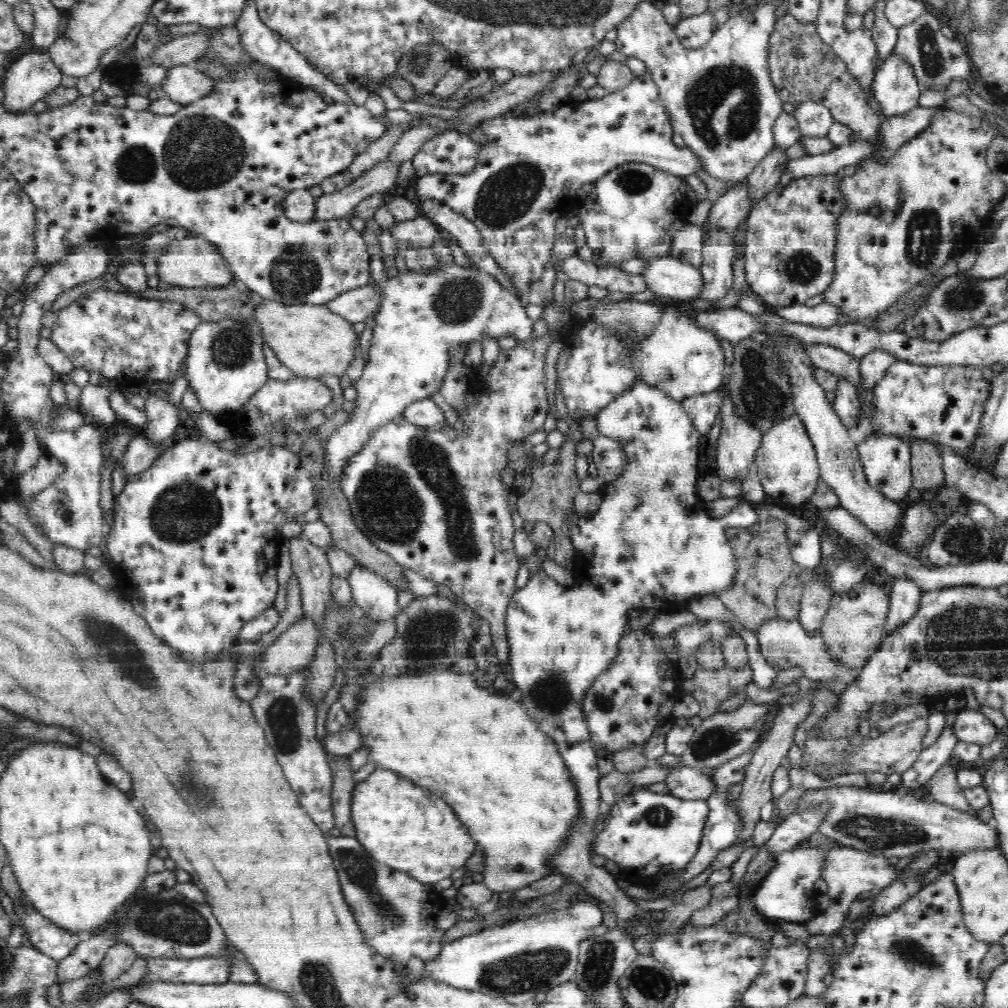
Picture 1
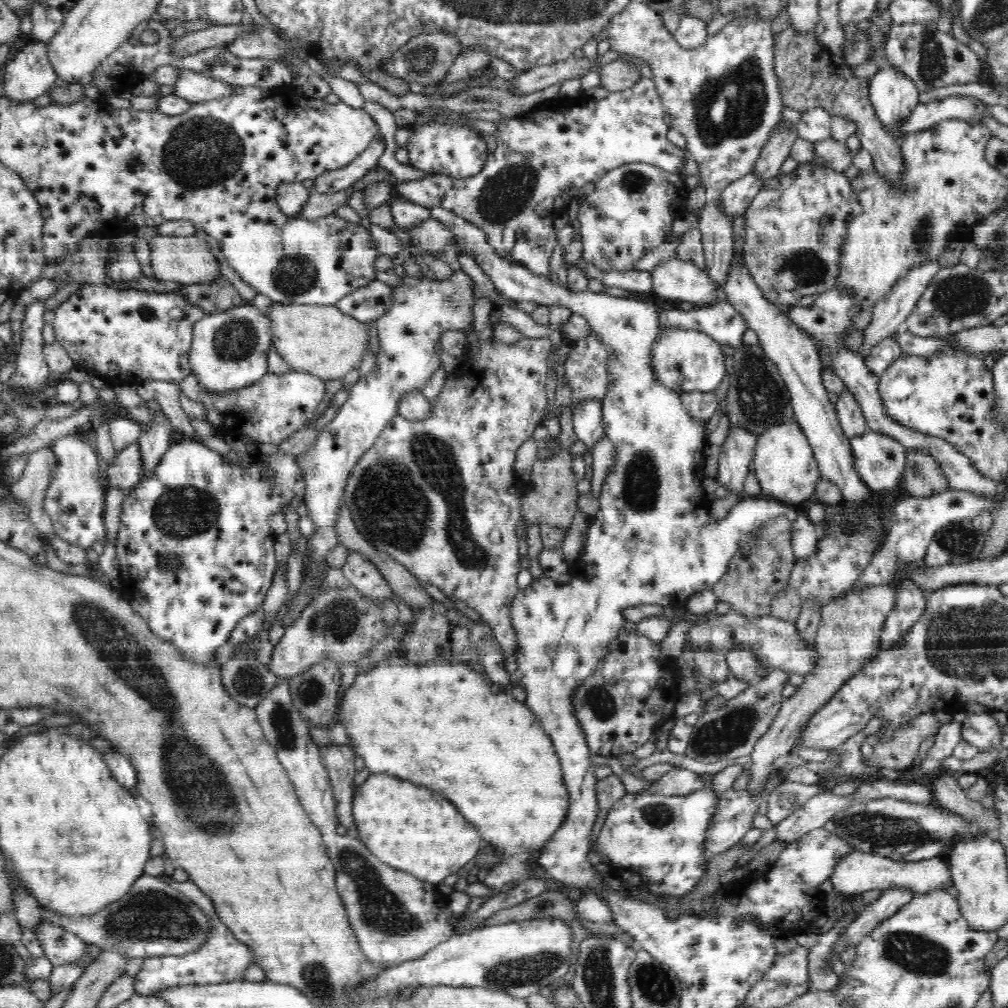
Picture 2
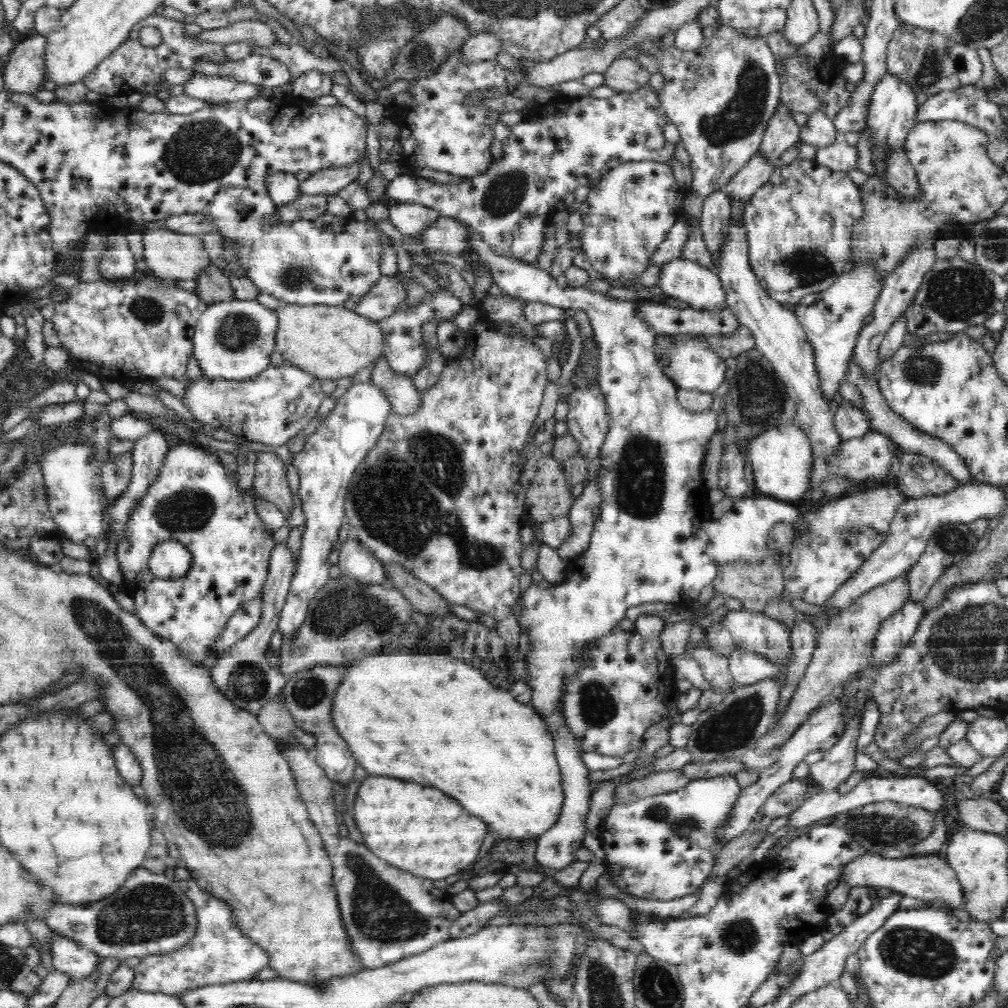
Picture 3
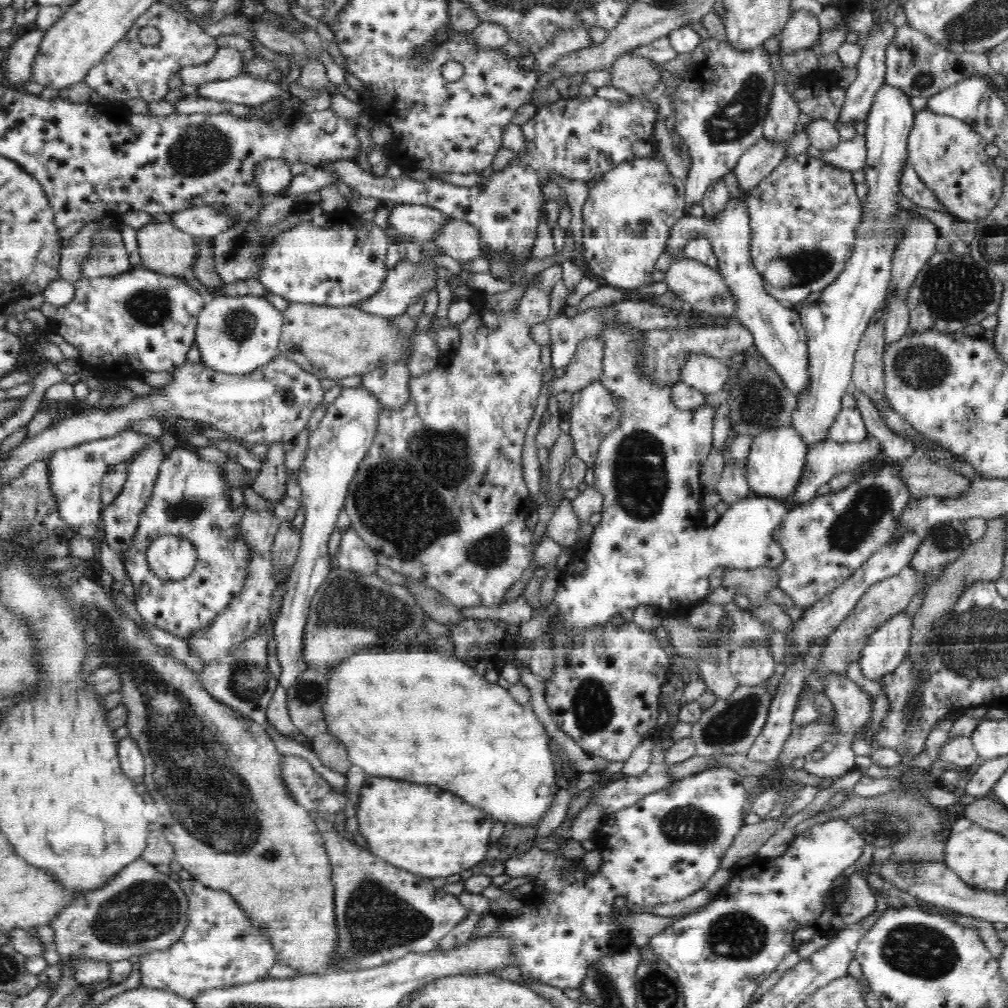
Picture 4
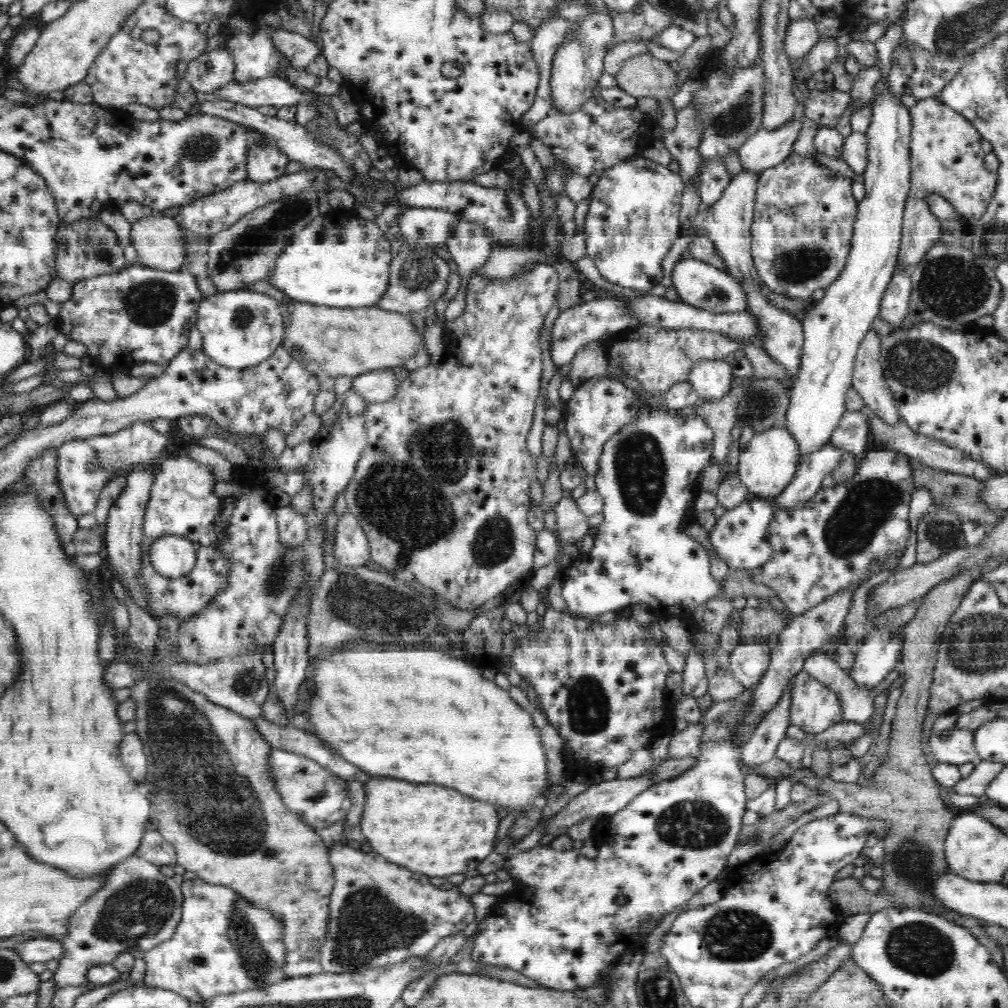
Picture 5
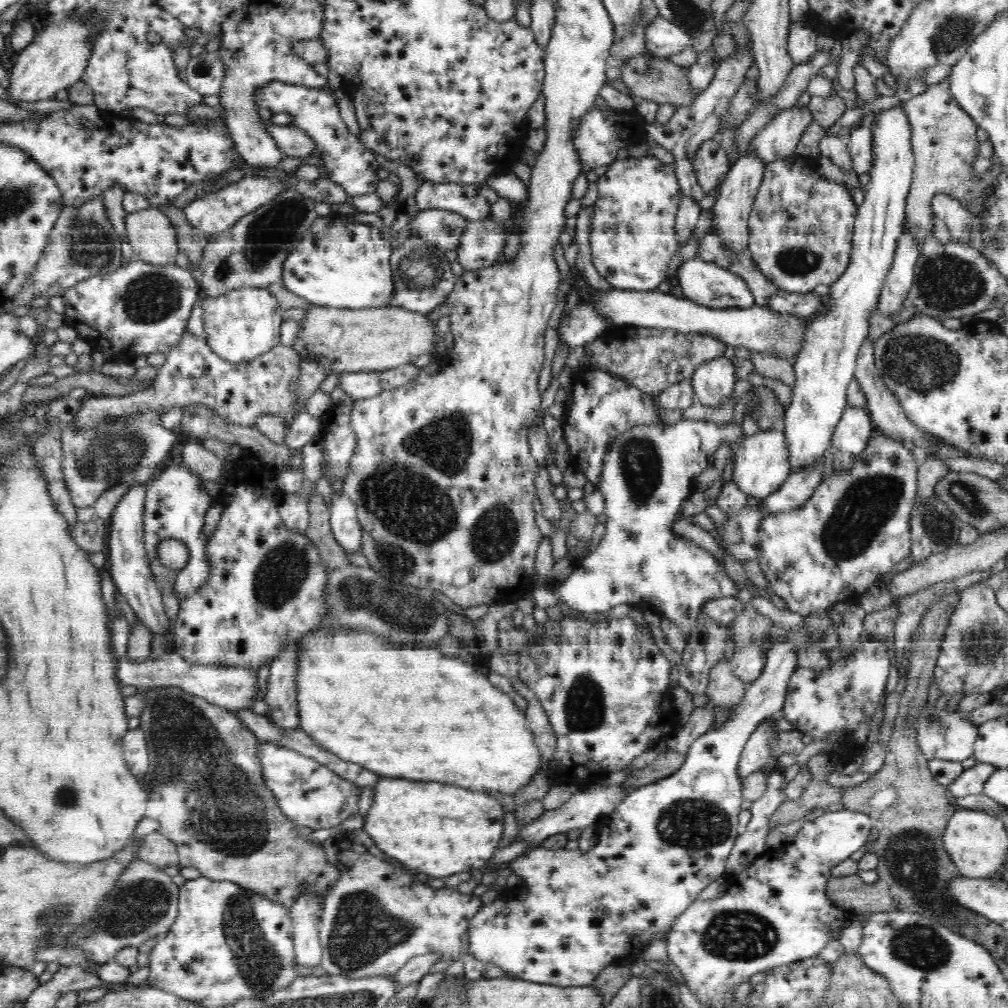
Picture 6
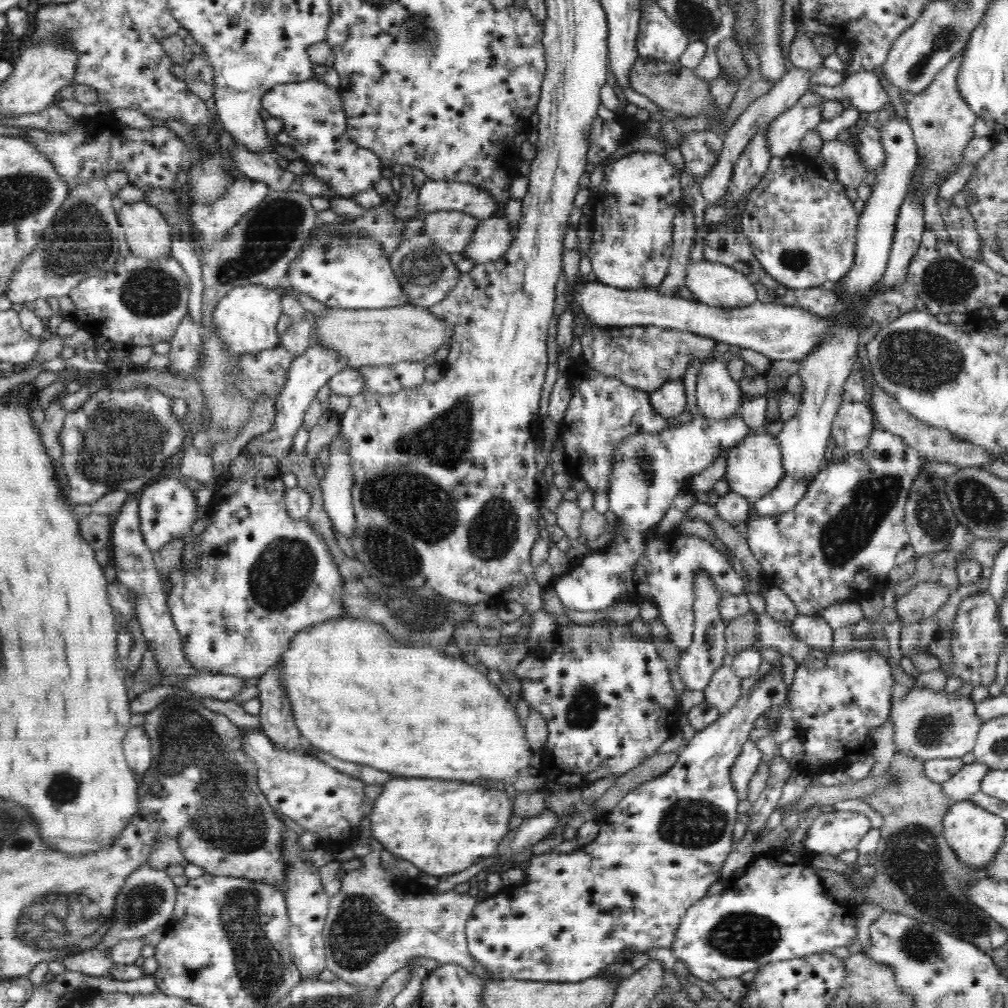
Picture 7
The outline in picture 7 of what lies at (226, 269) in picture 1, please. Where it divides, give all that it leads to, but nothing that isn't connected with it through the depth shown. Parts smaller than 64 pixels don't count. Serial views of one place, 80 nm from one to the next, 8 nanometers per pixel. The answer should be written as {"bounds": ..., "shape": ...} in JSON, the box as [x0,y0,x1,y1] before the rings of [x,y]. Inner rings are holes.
{"bounds":[117,202,173,261],"shape":[[[134,202],[123,204],[117,217],[134,255],[153,261],[171,256],[173,229],[160,210],[147,202]]]}

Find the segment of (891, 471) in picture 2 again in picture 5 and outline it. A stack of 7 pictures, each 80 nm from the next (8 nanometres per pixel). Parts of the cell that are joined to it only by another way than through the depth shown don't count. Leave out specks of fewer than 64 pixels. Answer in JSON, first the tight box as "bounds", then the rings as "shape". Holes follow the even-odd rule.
{"bounds":[771,441,848,509],"shape":[[[829,441],[820,446],[820,450],[804,454],[791,484],[782,493],[771,498],[772,503],[778,509],[801,507],[819,491],[822,480],[831,474],[848,453]]]}

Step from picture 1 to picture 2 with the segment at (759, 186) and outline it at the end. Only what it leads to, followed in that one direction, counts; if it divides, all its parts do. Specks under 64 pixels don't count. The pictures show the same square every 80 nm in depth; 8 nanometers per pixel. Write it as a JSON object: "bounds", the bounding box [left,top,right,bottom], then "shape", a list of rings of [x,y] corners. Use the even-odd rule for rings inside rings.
{"bounds":[754,126,798,186],"shape":[[[778,126],[772,130],[770,142],[764,146],[759,160],[755,162],[754,166],[756,175],[763,180],[765,186],[768,180],[771,180],[773,176],[780,172],[780,166],[782,166],[782,163],[790,154],[792,144],[798,140],[798,137],[797,130],[782,133]]]}

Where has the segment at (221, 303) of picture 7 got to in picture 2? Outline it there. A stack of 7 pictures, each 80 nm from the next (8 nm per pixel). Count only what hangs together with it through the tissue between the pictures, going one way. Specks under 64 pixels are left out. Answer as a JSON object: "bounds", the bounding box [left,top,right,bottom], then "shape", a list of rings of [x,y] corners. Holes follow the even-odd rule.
{"bounds":[189,305,272,398],"shape":[[[240,305],[205,314],[194,326],[189,368],[206,390],[205,396],[224,398],[224,393],[244,390],[268,372],[268,350],[272,346],[269,320],[255,305]]]}

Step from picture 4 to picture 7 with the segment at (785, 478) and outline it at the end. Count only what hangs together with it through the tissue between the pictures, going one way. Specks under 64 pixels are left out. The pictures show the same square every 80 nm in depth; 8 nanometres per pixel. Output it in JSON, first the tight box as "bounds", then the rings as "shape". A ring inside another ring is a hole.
{"bounds":[723,432,784,502],"shape":[[[766,432],[750,433],[745,436],[737,445],[725,451],[723,462],[727,467],[724,478],[729,490],[751,502],[775,489],[784,477],[783,453],[778,438]]]}

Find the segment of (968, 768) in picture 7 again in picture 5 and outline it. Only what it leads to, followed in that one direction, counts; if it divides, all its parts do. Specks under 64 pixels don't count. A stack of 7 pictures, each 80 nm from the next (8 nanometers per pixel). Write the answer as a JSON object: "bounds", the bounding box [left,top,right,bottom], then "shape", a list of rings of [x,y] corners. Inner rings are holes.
{"bounds":[953,760,1006,797],"shape":[[[978,760],[975,762],[973,771],[953,786],[954,792],[961,795],[984,797],[986,787],[1005,766],[1006,764],[1001,762]]]}

